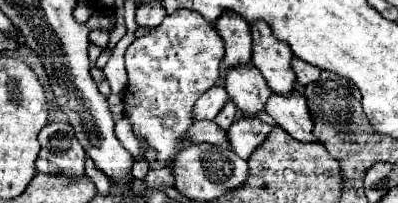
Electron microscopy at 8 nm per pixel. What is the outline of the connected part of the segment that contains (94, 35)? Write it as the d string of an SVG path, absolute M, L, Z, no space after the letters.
M101 29L94 30L89 34L89 42L105 49L109 41L110 33Z

